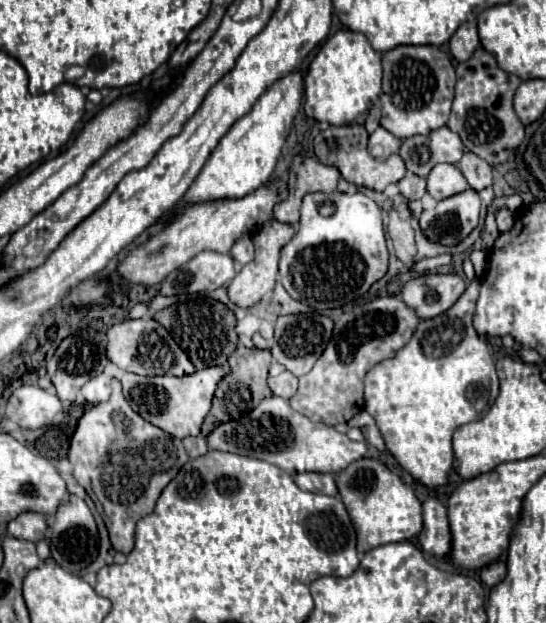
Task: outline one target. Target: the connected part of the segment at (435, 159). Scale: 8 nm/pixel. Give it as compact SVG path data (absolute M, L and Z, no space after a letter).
M447 126L433 130L429 136L413 136L403 140L399 156L409 172L427 178L437 164L457 164L465 152L461 138Z

